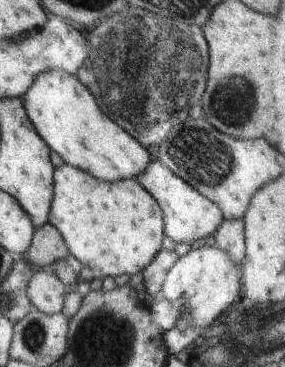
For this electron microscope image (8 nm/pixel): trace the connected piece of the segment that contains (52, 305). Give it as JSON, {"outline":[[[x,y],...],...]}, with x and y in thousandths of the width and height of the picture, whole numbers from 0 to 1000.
{"outline":[[[130,730],[95,782],[116,839],[168,858],[218,850],[235,793],[214,760],[175,730]]]}

